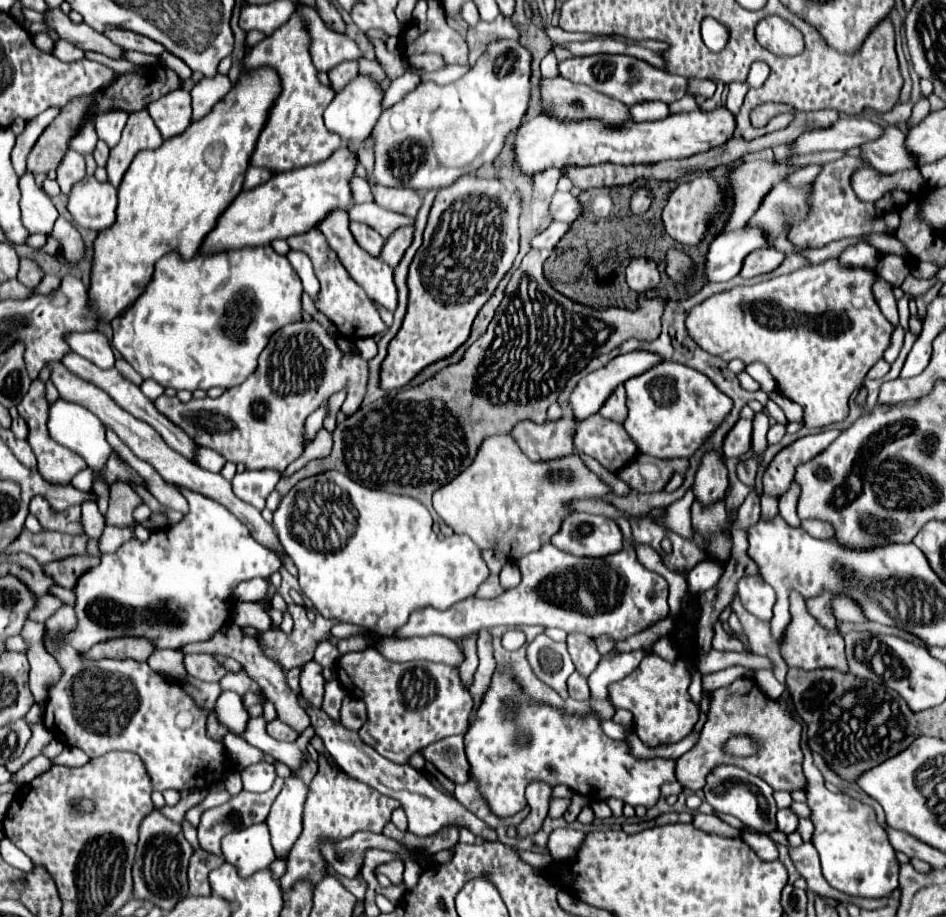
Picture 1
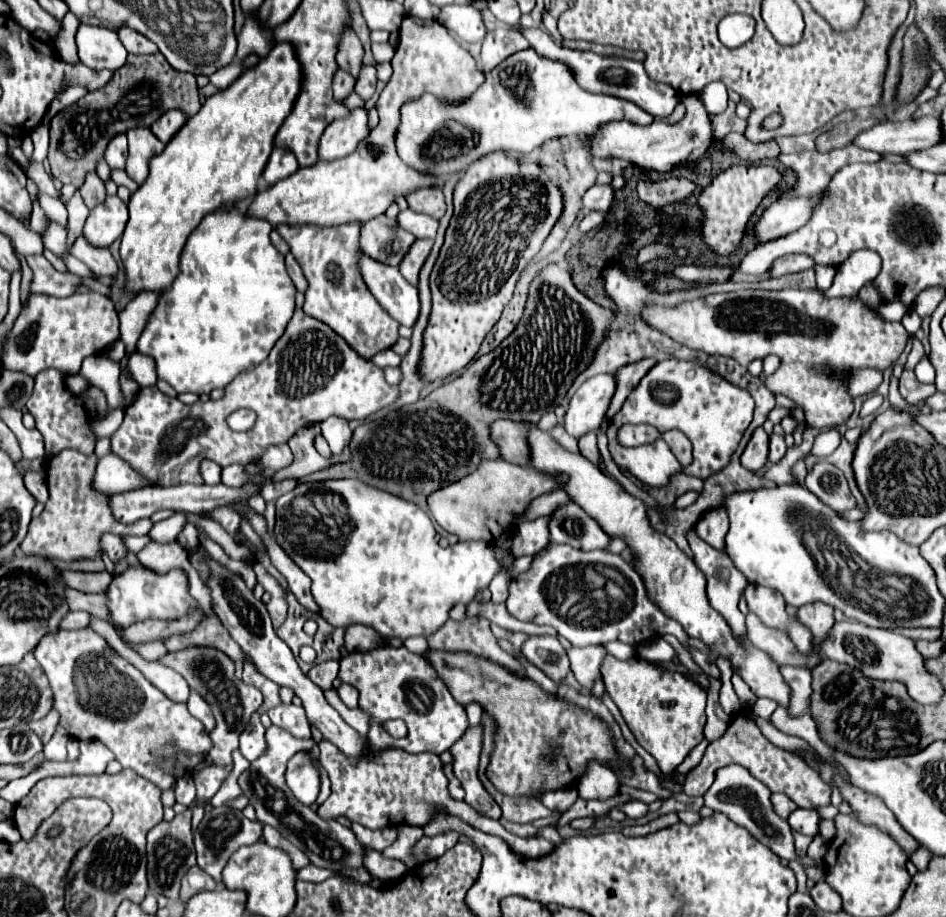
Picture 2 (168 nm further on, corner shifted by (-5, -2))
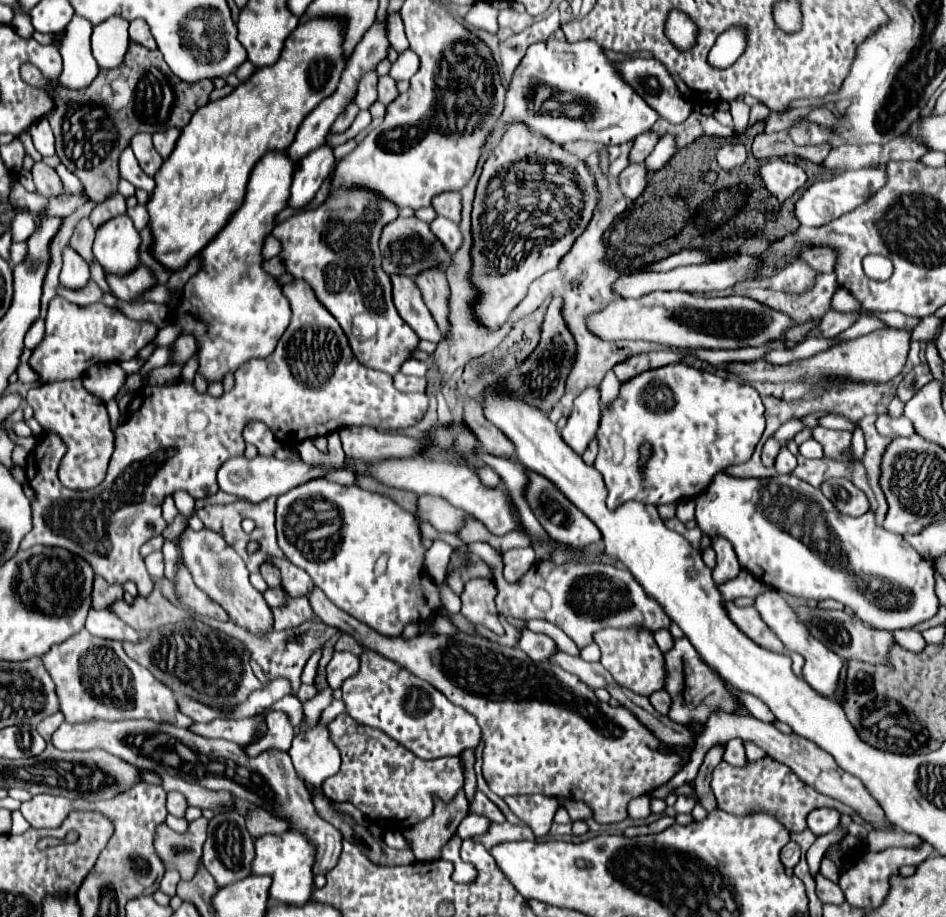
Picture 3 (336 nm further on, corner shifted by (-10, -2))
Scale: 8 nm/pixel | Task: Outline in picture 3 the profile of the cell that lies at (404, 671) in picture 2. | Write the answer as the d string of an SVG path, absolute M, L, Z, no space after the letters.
M364 650L360 654L360 670L356 676L342 682L342 692L348 716L358 724L382 730L418 758L458 756L464 748L478 746L480 742L480 726L470 712L452 704L426 680L374 650Z

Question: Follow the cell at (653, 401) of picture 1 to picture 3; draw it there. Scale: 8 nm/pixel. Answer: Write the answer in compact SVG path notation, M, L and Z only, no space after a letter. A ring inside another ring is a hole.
M682 362L668 364L656 370L638 374L622 384L612 410L602 412L598 438L598 456L594 466L604 476L608 486L608 506L614 510L622 502L638 500L644 504L670 504L686 498L696 498L706 490L718 472L724 472L732 464L750 460L764 430L764 404L758 390L742 380L720 378L712 372L686 366ZM648 442L652 446L650 456L642 462L640 446Z

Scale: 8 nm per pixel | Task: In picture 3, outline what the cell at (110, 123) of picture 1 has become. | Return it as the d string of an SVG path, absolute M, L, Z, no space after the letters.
M130 146L120 154L118 166L120 166L120 176L124 180L128 180L130 184L134 184L136 188L146 190L148 194L154 190L154 180L142 172L142 168L138 166L138 160L134 158L134 152L132 152Z

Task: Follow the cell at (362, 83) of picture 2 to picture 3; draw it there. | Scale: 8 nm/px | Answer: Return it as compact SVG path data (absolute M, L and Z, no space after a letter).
M380 76L378 78L378 100L382 104L390 104L394 98L398 96L398 90L396 90L396 82L392 76Z

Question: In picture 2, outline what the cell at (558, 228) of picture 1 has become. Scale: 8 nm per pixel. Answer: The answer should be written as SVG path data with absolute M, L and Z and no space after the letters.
M592 211L587 214L585 218L581 219L578 223L578 229L582 233L587 233L592 229L599 228L605 221L607 212Z

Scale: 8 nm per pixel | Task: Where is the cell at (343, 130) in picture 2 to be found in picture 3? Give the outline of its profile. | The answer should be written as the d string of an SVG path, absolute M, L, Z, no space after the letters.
M324 144L318 150L312 150L306 158L302 158L294 170L294 182L292 182L292 196L288 206L290 208L302 208L306 206L316 192L320 190L322 182L328 178L328 174L334 168L334 148Z

